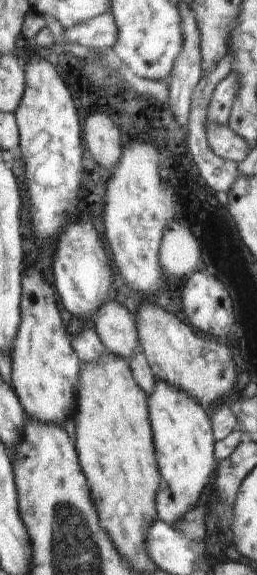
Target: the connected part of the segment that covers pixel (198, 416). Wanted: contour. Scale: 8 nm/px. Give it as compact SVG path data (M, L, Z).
M156 379L147 398L157 470L161 475L156 492L156 518L172 526L201 500L204 488L211 485L217 466L213 451L218 435L212 430L204 408L176 386Z

